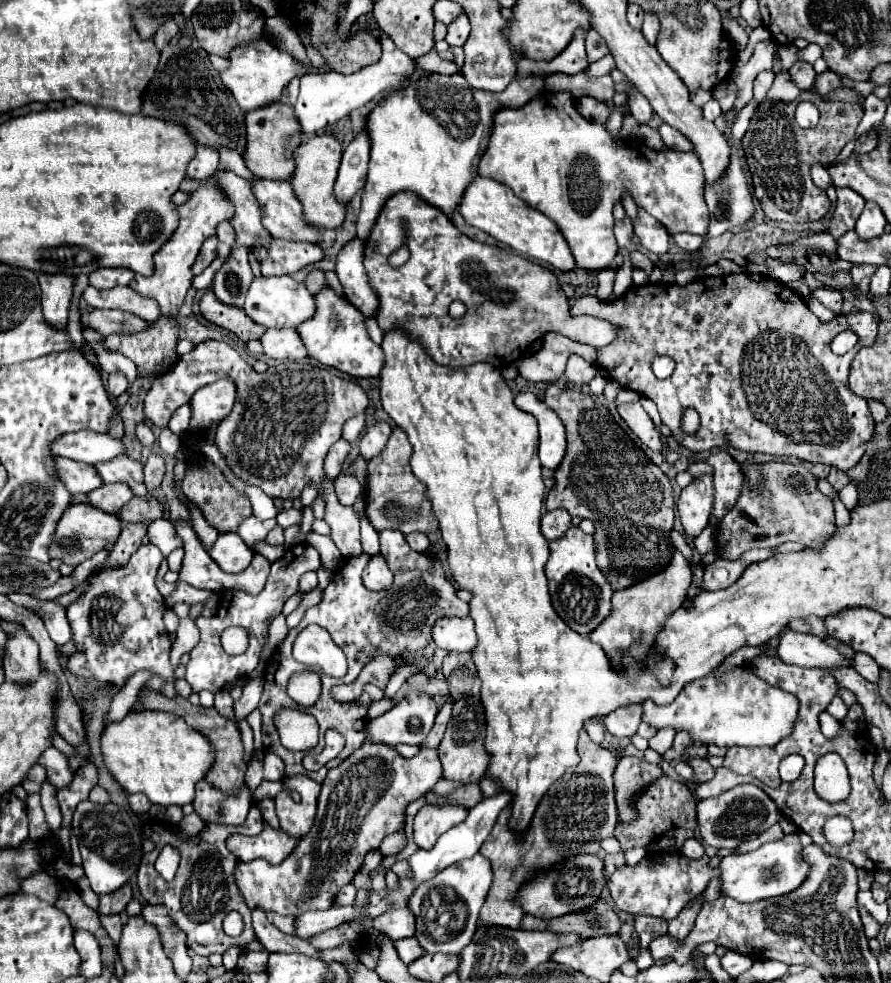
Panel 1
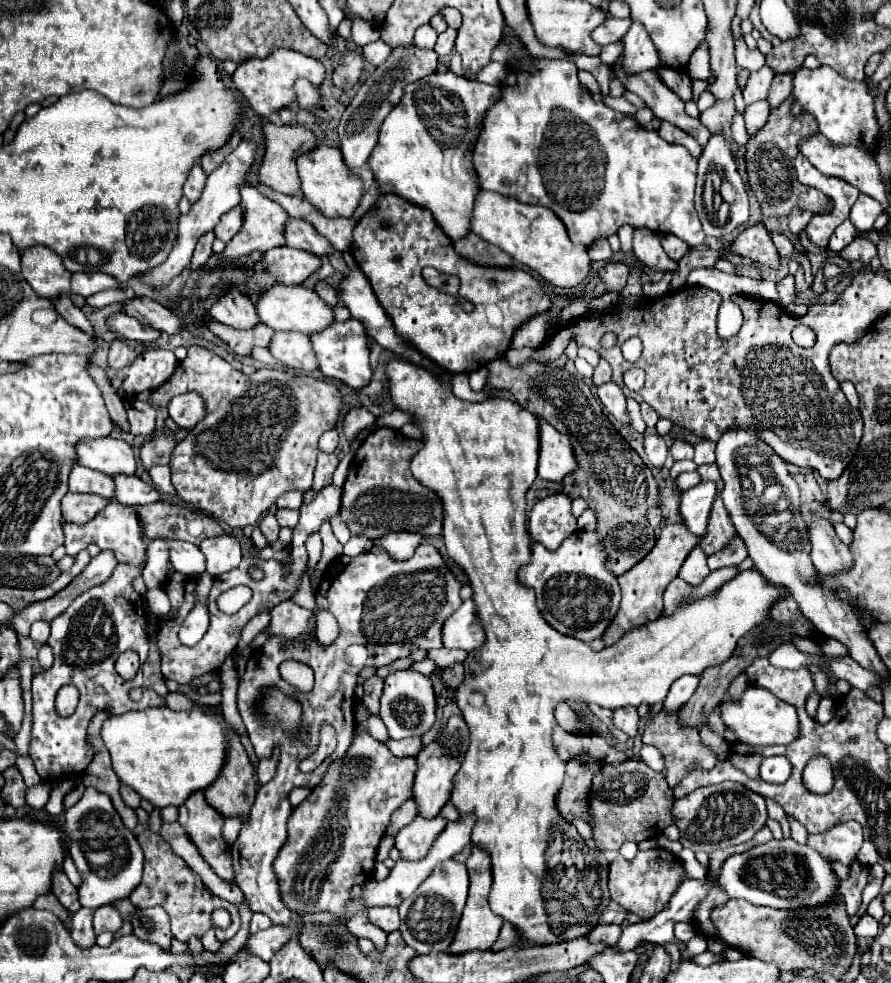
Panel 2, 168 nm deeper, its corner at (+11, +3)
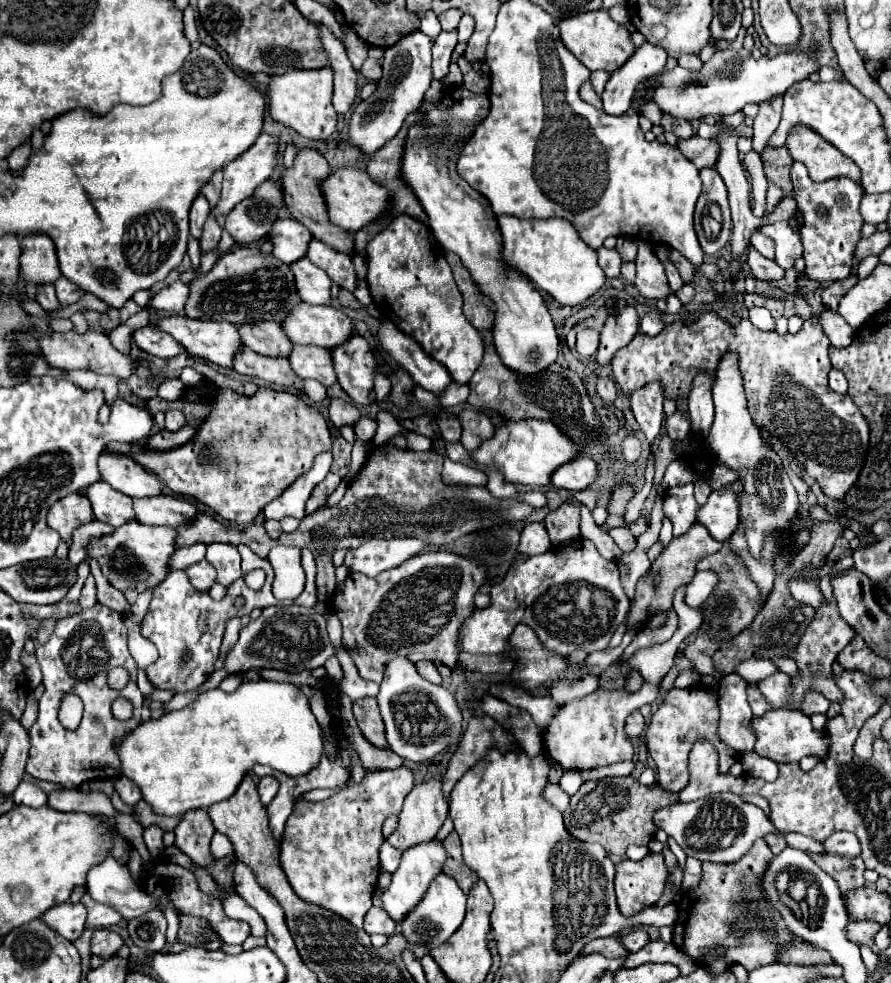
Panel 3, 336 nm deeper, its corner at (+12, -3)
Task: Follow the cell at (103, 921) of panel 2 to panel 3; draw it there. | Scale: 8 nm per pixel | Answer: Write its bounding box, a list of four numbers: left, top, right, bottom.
[91,930,123,958]

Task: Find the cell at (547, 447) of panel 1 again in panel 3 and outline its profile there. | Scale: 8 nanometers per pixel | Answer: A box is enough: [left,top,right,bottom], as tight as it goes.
[551,456,599,490]

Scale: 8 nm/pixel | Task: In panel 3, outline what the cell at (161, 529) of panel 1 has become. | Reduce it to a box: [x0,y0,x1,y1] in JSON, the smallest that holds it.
[185,560,217,592]

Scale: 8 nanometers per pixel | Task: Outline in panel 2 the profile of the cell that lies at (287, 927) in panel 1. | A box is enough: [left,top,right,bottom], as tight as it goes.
[250,912,272,934]

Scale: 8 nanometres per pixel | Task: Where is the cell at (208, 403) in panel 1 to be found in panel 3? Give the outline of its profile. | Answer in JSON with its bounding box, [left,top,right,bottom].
[165,410,185,432]

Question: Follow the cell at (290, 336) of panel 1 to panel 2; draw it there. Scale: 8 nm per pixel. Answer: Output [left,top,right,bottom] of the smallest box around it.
[268,332,318,374]

